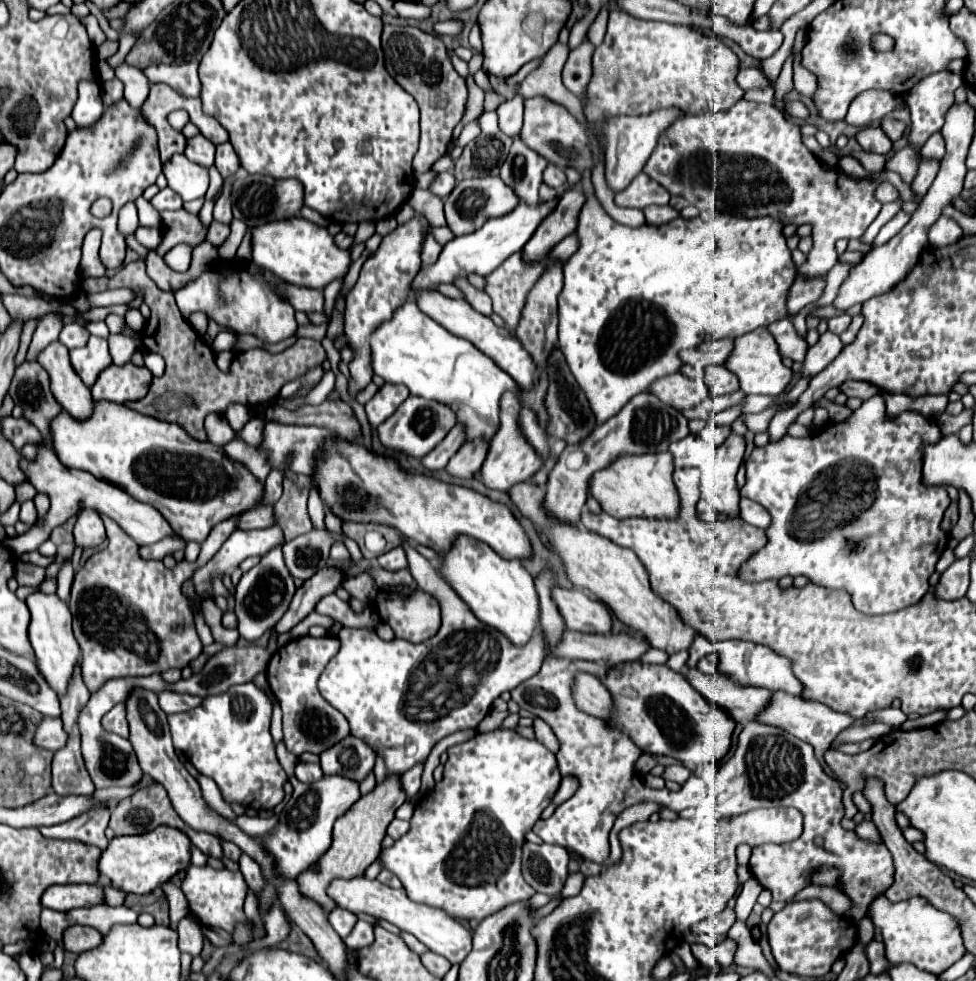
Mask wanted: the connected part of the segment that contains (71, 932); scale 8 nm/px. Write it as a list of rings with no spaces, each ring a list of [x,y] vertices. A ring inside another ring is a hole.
[[[72,925],[64,931],[64,947],[72,953],[84,953],[88,949],[96,949],[102,945],[104,935],[88,925]]]

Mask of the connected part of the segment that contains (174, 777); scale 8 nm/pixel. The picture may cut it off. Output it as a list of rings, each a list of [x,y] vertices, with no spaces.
[[[136,687],[136,689],[130,691],[124,705],[126,705],[126,719],[128,719],[128,725],[130,725],[130,743],[136,751],[140,769],[144,771],[144,775],[154,777],[166,789],[166,793],[168,793],[168,797],[174,805],[174,811],[182,817],[182,821],[188,823],[192,829],[206,831],[206,833],[212,833],[212,835],[218,835],[218,837],[226,837],[228,841],[234,841],[244,853],[250,853],[250,857],[254,857],[254,861],[260,863],[264,875],[270,873],[270,869],[268,869],[270,865],[266,865],[266,857],[262,857],[262,849],[258,849],[258,839],[248,837],[236,825],[232,825],[232,821],[214,813],[206,805],[206,801],[202,799],[202,791],[200,791],[198,781],[184,769],[184,765],[176,757],[176,751],[172,747],[172,739],[170,739],[166,713],[160,709],[156,693],[152,693],[150,689]]]

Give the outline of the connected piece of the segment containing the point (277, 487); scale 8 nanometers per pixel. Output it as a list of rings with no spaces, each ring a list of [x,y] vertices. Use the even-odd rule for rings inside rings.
[[[272,469],[270,475],[266,477],[266,497],[270,497],[270,505],[274,505],[280,495],[282,495],[282,479],[284,479],[284,471],[282,469]]]

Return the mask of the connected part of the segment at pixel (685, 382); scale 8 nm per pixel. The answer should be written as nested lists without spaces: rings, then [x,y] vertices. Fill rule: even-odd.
[[[682,373],[662,377],[662,381],[656,381],[654,385],[650,385],[648,391],[658,393],[660,401],[674,405],[678,411],[692,409],[698,403],[702,403],[706,397],[710,397],[704,385],[700,387],[696,379],[690,379]]]

